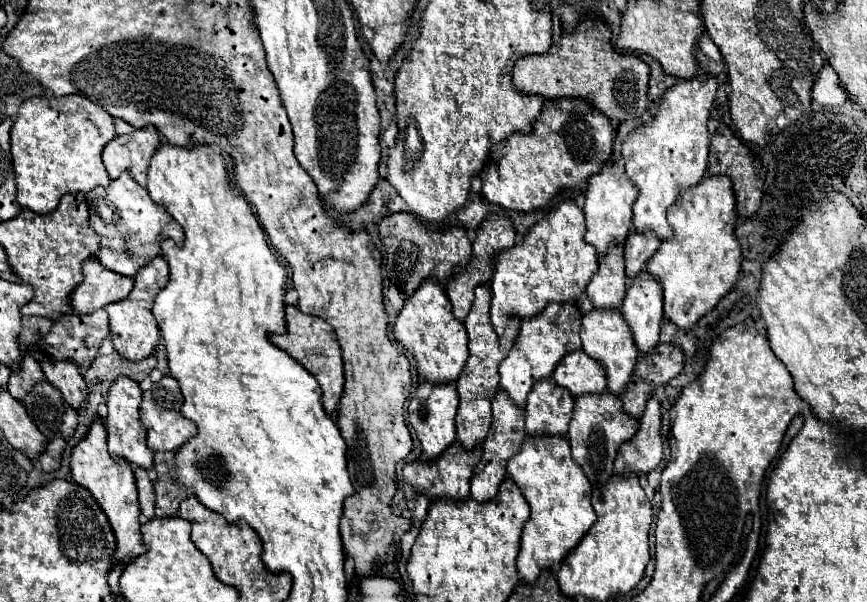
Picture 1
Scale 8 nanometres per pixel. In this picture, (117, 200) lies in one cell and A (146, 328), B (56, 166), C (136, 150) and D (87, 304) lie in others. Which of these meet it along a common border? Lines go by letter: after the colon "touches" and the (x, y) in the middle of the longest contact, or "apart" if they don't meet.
A: touches (147, 263)
B: touches (99, 186)
C: touches (130, 178)
D: touches (112, 269)

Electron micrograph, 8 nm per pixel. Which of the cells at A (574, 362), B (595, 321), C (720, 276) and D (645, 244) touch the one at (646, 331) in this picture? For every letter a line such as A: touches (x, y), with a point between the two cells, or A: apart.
A: apart
B: touches (630, 330)
C: touches (661, 287)
D: touches (637, 274)

